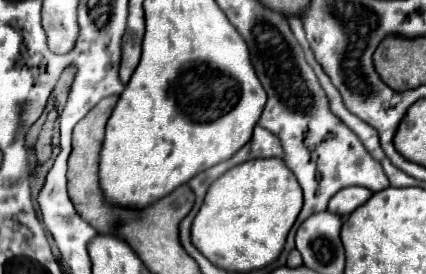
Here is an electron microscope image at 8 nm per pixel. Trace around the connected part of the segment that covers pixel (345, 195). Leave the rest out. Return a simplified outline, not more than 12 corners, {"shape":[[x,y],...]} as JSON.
{"shape":[[350,186],[336,192],[328,212],[352,214],[372,196],[368,188]]}

